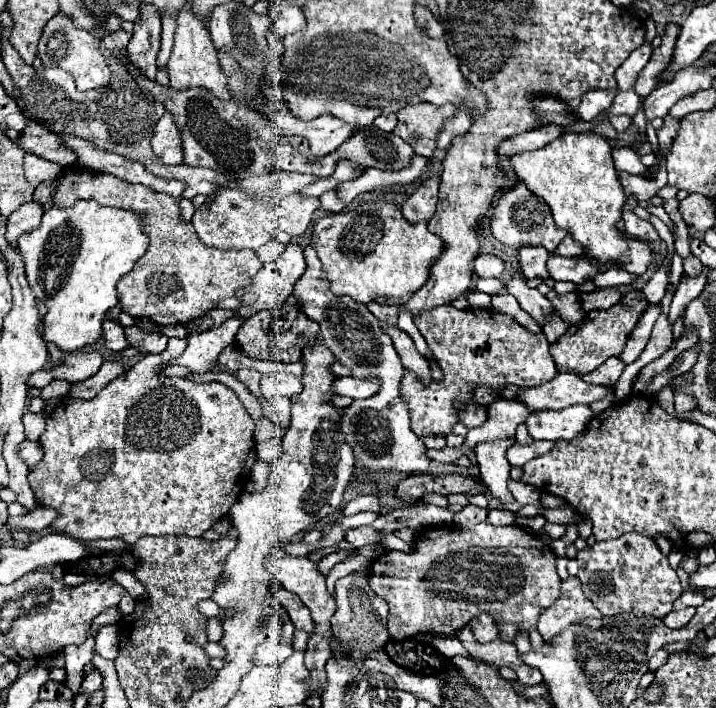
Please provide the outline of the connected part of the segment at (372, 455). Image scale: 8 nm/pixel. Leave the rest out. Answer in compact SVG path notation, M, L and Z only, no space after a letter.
M306 245L304 255L306 255L308 269L298 279L298 283L294 285L294 295L296 295L304 315L320 325L320 335L324 339L324 345L334 353L338 363L342 363L344 367L348 367L352 371L352 377L356 377L356 379L378 379L380 381L380 389L378 389L376 395L372 395L368 399L362 399L362 401L354 401L352 405L340 409L340 413L342 413L340 415L340 429L342 429L344 439L348 441L348 445L352 445L356 467L362 469L362 471L368 471L368 473L376 473L376 471L394 471L394 473L406 473L406 475L410 475L410 473L428 473L432 459L426 455L428 449L422 443L422 439L412 433L408 403L404 403L404 399L400 395L400 383L402 383L404 371L402 371L398 353L392 345L392 339L388 337L388 333L384 333L384 329L380 327L380 321L368 311L366 305L360 305L360 303L352 301L350 297L336 297L328 289L328 283L322 279L320 259L316 257L316 251L312 247Z

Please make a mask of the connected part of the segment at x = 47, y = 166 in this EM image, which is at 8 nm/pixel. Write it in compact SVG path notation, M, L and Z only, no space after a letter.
M26 153L24 157L24 177L28 179L30 185L38 187L40 183L50 183L62 173L62 165L56 165L52 161L46 161L42 157L34 157Z

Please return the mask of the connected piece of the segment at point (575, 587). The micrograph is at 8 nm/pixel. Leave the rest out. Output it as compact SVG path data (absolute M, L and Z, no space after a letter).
M568 577L566 581L562 581L560 599L556 599L554 605L540 615L538 633L548 643L560 631L568 629L568 625L580 619L592 619L592 617L602 617L602 613L592 605L592 601L584 597L578 577Z

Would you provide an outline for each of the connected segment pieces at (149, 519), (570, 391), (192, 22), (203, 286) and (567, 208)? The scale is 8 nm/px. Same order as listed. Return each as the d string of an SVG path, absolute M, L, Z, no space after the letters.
M171 337L168 339L167 349L162 353L148 354L138 361L124 379L114 379L110 381L94 399L82 401L82 399L68 399L64 397L60 405L48 415L46 421L46 431L40 437L40 445L44 449L44 459L40 465L30 469L28 473L28 483L42 507L50 507L58 511L58 517L52 521L50 529L56 533L66 533L72 535L80 541L98 541L98 539L114 539L120 537L126 543L136 543L144 535L188 535L188 537L200 537L204 531L208 531L214 521L222 519L228 515L228 509L236 503L244 487L248 485L250 469L256 461L256 451L254 451L254 421L246 413L244 405L240 403L238 395L228 389L222 383L194 383L190 379L174 379L161 374L162 370L170 366L170 361L179 357L184 352L187 345L186 339Z
M558 373L552 381L524 389L518 399L530 405L534 411L544 409L566 409L572 405L592 405L612 393L612 387L606 385L588 385L582 377L574 373Z
M184 7L178 13L178 25L176 25L176 35L174 35L174 49L168 61L168 75L170 75L170 85L176 91L184 91L190 87L202 87L208 89L214 97L230 101L230 91L228 91L228 77L220 67L220 61L216 57L216 51L212 47L210 33L206 25L190 13L188 7Z
M86 167L66 169L52 193L54 207L68 209L80 199L94 199L100 205L134 211L150 239L148 251L136 261L132 271L118 281L120 309L134 319L148 319L162 327L188 323L216 307L220 299L234 297L236 289L244 287L248 279L262 269L262 261L250 249L220 251L206 247L192 229L192 223L180 219L178 201L170 195L156 193L144 185L132 185L114 175L92 173Z
M592 131L566 133L544 149L512 155L510 163L524 185L548 203L556 225L566 229L572 239L584 247L584 253L580 255L582 259L596 261L598 267L614 263L616 267L640 277L650 271L654 251L648 241L632 239L618 229L626 195L612 165L610 151L608 141Z

